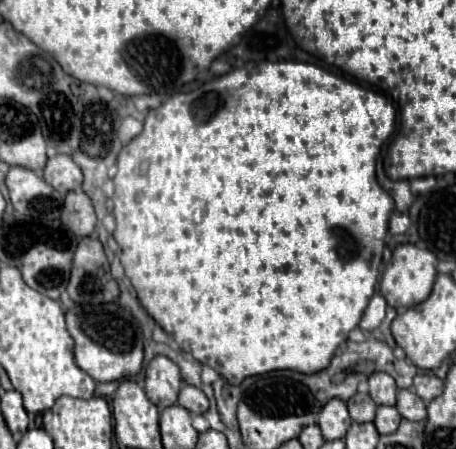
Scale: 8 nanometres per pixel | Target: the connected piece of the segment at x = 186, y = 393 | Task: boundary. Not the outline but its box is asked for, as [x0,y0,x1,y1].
[177,386,209,414]

